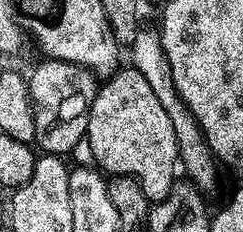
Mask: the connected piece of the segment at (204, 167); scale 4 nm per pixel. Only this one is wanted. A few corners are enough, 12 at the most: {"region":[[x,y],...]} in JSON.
{"region":[[141,29],[130,64],[176,132],[186,178],[209,195],[219,165],[176,91],[162,36]]}

